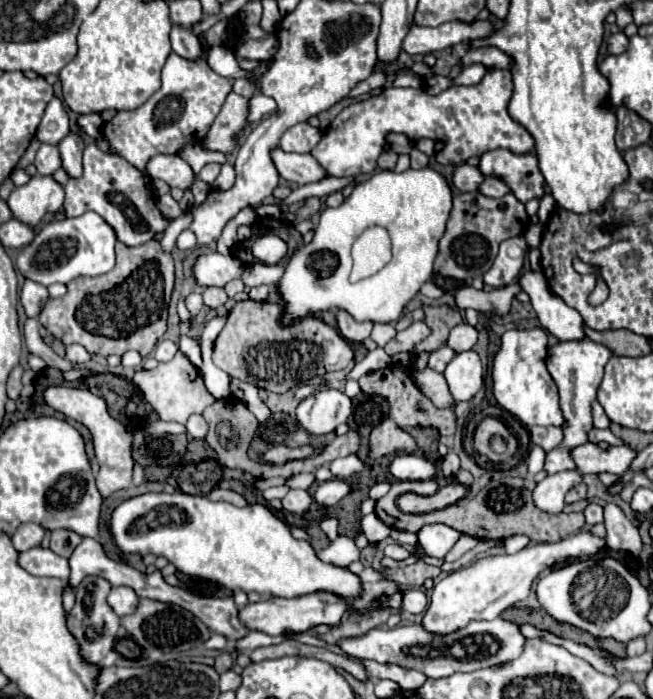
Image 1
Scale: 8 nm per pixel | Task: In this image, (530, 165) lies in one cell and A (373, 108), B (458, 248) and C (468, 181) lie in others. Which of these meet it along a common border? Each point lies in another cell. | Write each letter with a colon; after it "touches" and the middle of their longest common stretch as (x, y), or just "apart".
A: touches (508, 150)
B: touches (517, 199)
C: touches (480, 171)

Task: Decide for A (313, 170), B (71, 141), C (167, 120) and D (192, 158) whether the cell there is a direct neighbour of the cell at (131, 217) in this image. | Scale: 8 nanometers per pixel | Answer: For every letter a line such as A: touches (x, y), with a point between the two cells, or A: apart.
A: apart
B: touches (81, 165)
C: touches (128, 161)
D: apart

